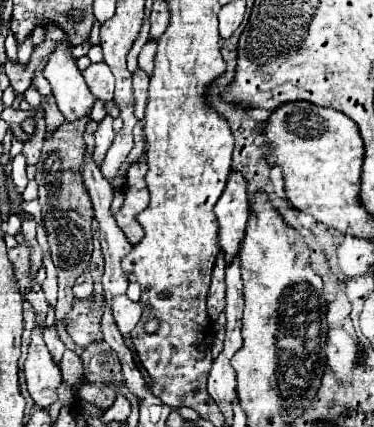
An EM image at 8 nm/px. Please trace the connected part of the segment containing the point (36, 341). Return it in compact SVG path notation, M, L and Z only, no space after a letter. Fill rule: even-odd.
M34 327L30 337L30 349L24 363L24 375L28 391L38 407L50 407L58 393L56 389L62 383L60 367L56 365L52 353L44 343L44 327Z

